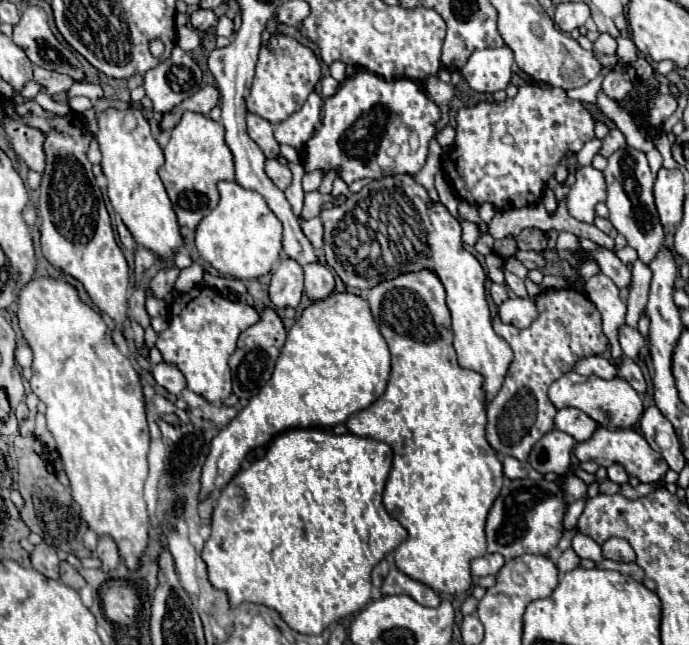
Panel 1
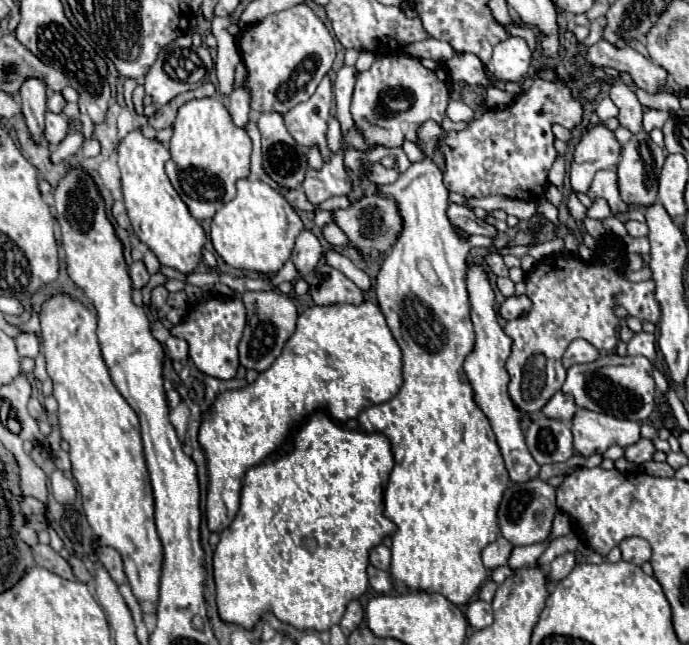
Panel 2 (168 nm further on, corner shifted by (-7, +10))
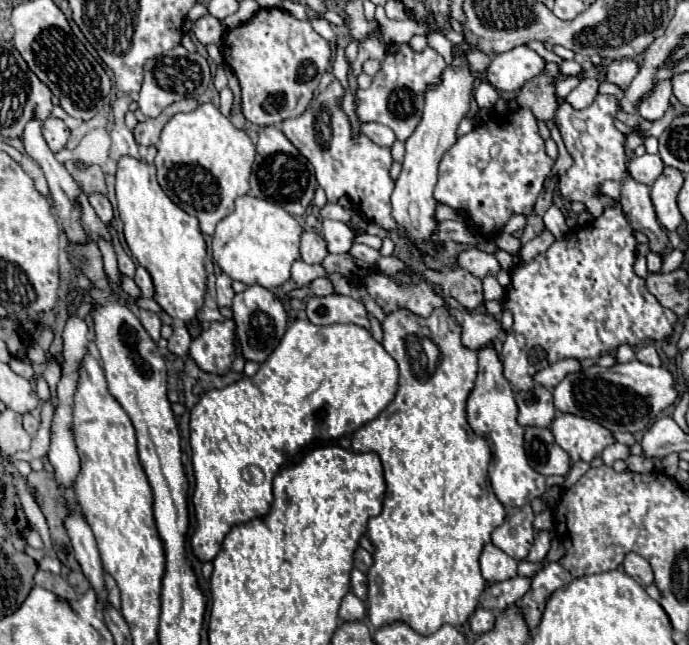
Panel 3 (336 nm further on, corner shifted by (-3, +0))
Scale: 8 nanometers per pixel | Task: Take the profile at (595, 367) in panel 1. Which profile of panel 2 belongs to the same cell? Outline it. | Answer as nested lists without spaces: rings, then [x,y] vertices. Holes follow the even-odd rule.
[[[573,340],[567,348],[567,352],[563,354],[563,366],[571,368],[575,364],[593,362],[597,358],[599,358],[599,352],[595,346],[591,346],[587,340]]]

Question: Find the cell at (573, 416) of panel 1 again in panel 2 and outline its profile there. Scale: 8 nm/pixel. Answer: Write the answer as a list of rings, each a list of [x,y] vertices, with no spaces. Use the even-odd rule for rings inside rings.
[[[555,392],[555,396],[551,396],[551,400],[547,400],[547,404],[541,408],[541,414],[545,414],[547,418],[569,422],[577,410],[579,408],[575,406],[575,400],[571,400],[571,396]]]

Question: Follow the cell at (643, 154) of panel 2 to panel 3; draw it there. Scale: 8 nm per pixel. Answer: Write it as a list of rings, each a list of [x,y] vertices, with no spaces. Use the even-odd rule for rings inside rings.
[[[643,154],[643,156],[635,156],[631,158],[629,166],[627,166],[627,172],[633,180],[645,184],[645,186],[651,186],[657,176],[663,172],[663,162],[659,158],[659,154]]]

